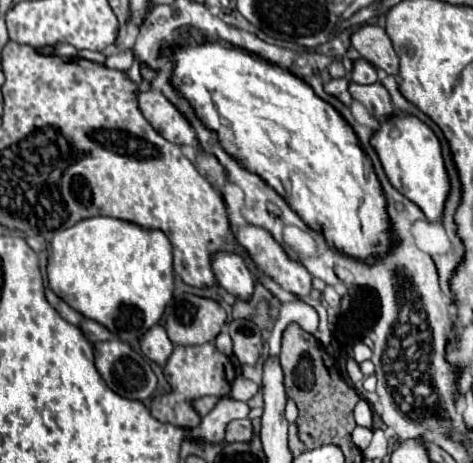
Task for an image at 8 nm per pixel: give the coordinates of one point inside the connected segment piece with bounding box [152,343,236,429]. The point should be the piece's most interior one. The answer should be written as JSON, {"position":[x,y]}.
{"position":[192,372]}

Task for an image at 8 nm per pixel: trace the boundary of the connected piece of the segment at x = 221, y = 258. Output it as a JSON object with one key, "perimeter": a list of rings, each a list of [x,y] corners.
{"perimeter":[[[218,253],[212,259],[212,269],[218,279],[218,285],[224,287],[230,295],[242,301],[250,301],[254,295],[254,277],[250,275],[246,263],[240,255]]]}

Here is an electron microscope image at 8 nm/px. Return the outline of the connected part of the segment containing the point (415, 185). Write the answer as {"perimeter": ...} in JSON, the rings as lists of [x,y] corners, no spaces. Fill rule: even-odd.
{"perimeter":[[[396,113],[386,123],[382,123],[380,129],[374,133],[372,147],[376,149],[390,183],[404,197],[416,203],[430,221],[442,223],[444,205],[450,195],[450,175],[444,165],[442,145],[438,137],[434,135],[434,131],[426,123],[422,123],[418,117]]]}

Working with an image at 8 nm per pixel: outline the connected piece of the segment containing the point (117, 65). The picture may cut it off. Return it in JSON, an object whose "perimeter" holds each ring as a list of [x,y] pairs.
{"perimeter":[[[124,49],[124,51],[116,53],[116,55],[110,55],[110,57],[106,57],[106,61],[104,61],[104,65],[106,65],[108,69],[120,69],[120,71],[130,69],[132,63],[134,63],[134,59],[132,59],[132,55],[130,55],[130,49]]]}

